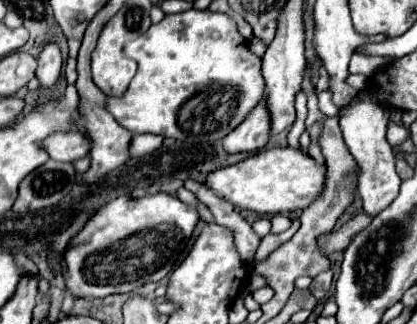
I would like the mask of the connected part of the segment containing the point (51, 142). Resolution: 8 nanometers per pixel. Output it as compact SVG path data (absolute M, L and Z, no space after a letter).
M69 131L69 133L53 133L53 135L49 135L41 143L41 147L49 153L49 157L53 161L73 163L73 161L83 159L83 157L89 155L91 141L81 131Z

